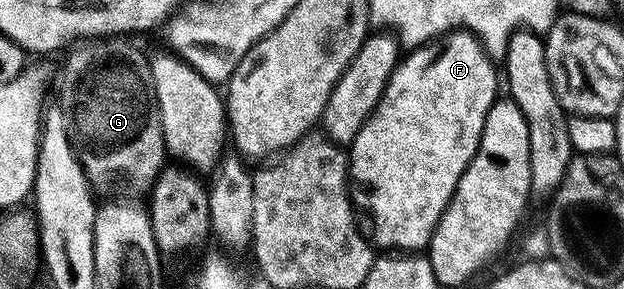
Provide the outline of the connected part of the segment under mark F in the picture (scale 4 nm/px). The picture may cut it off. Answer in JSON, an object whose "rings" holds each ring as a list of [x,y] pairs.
{"rings":[[[466,31],[448,33],[400,60],[399,70],[374,115],[349,147],[354,184],[364,185],[371,192],[371,217],[375,220],[373,241],[380,250],[419,255],[430,246],[435,228],[451,206],[465,171],[481,147],[485,119],[489,119],[489,111],[500,96],[501,77],[495,74],[495,69],[496,62],[488,57],[478,37]]]}

